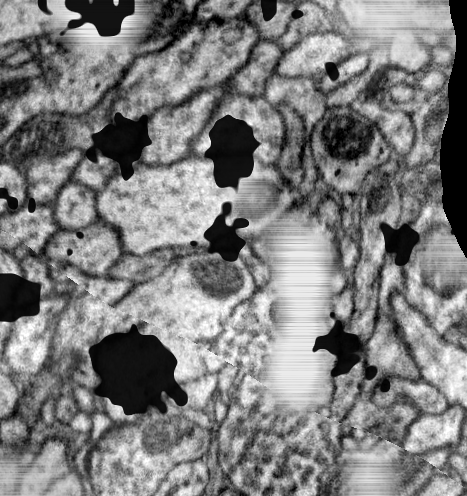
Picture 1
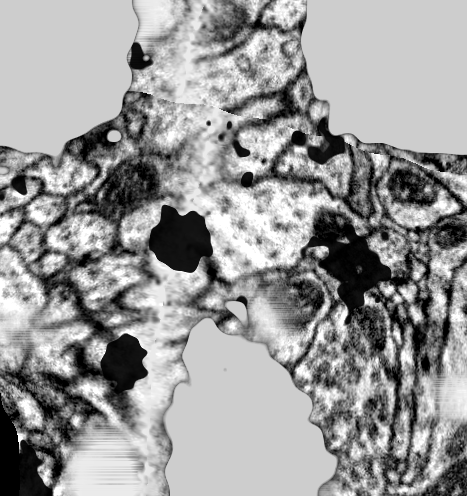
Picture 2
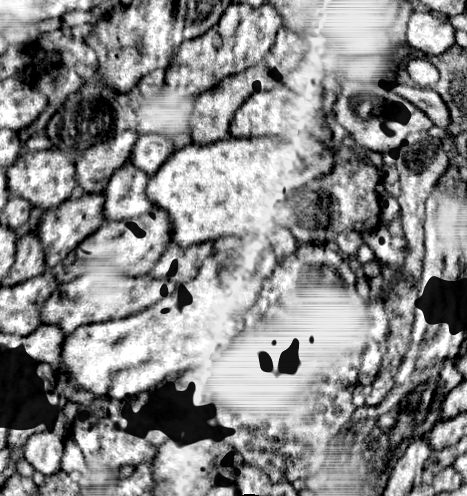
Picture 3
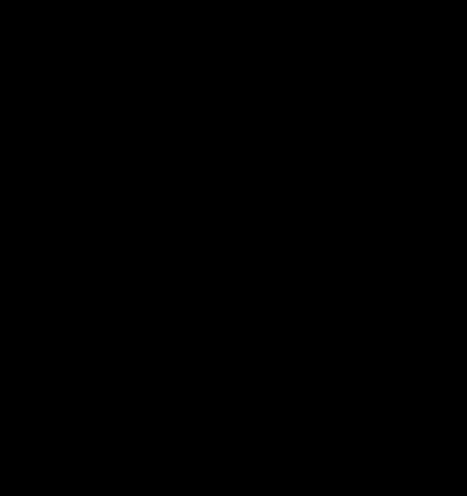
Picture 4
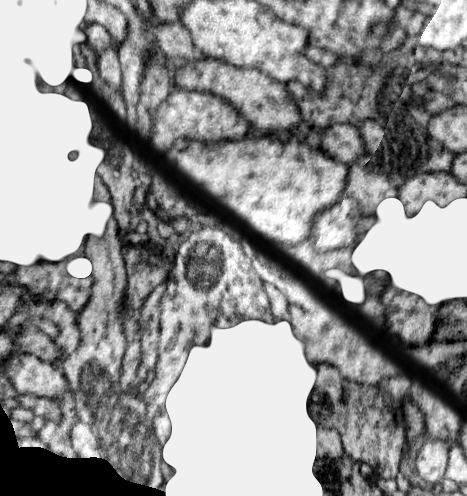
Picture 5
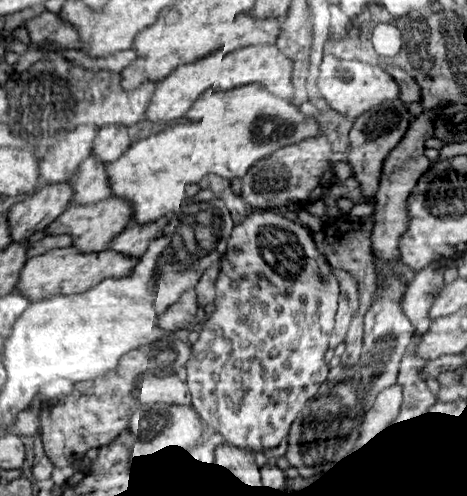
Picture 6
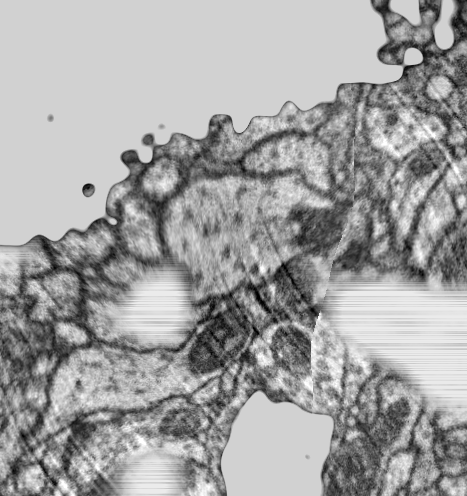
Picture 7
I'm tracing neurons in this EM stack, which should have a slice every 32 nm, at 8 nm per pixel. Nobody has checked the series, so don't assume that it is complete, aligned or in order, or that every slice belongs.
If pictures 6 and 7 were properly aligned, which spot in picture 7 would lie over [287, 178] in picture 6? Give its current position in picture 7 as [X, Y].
[312, 281]

